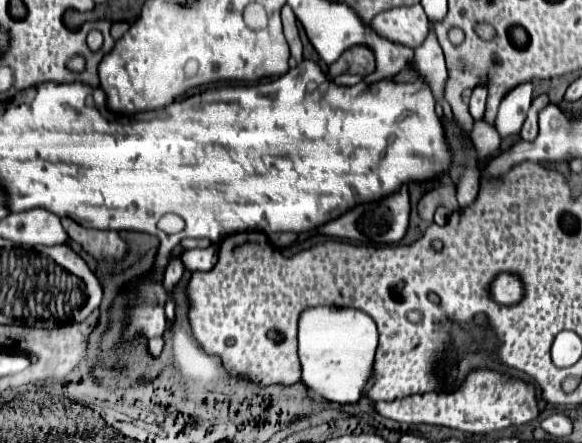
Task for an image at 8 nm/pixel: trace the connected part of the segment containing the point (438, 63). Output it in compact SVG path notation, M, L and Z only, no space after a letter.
M427 37L425 43L415 49L413 67L415 67L415 71L429 83L435 99L437 99L441 105L445 105L443 85L445 85L445 79L447 79L447 69L445 69L443 51L441 51L439 45L437 45L437 39Z

